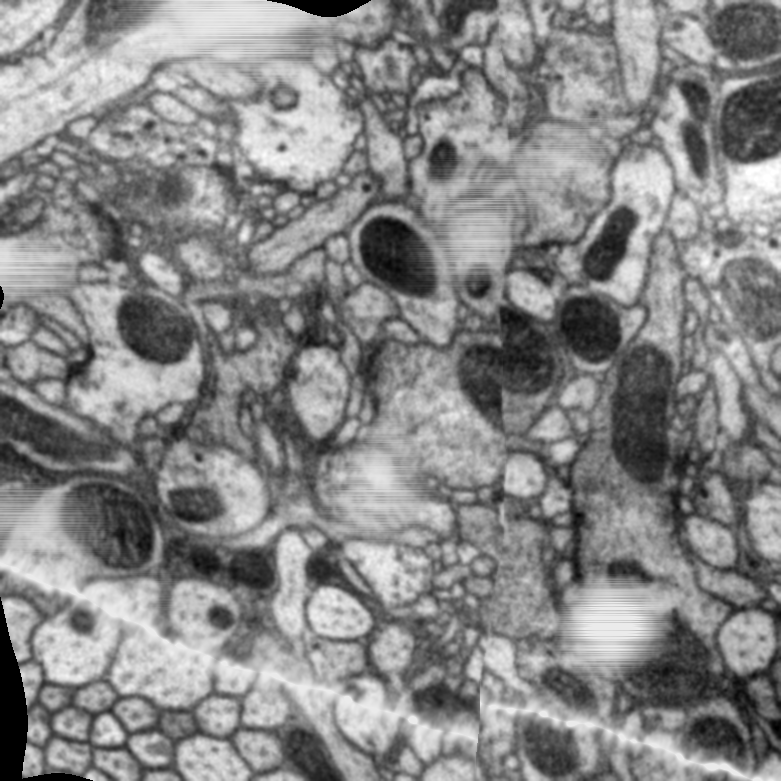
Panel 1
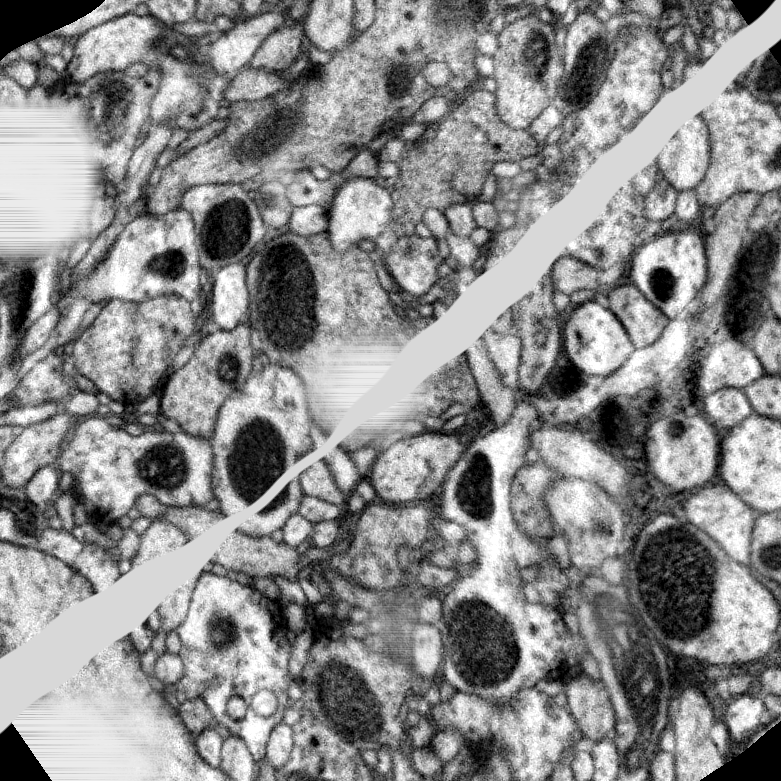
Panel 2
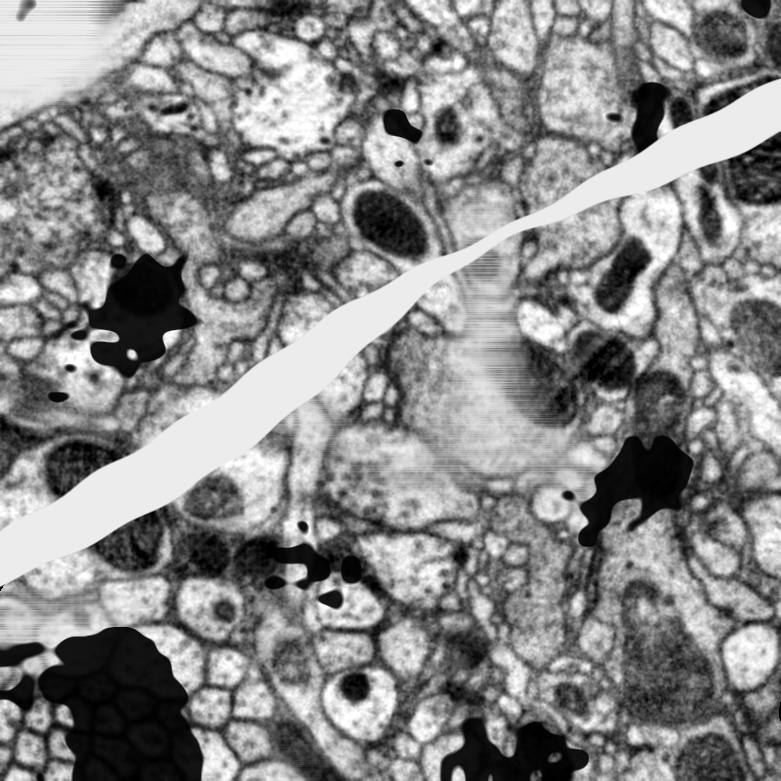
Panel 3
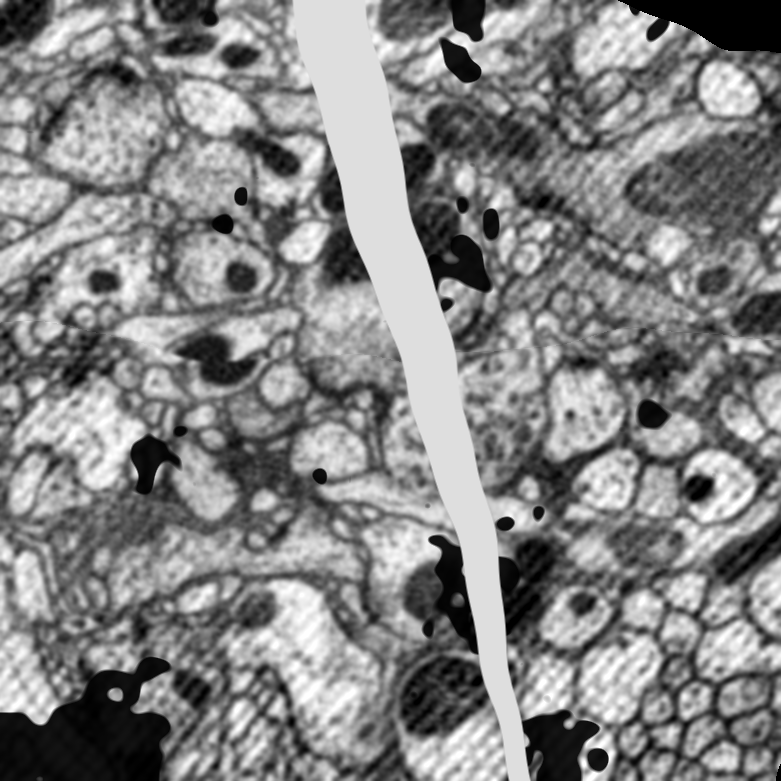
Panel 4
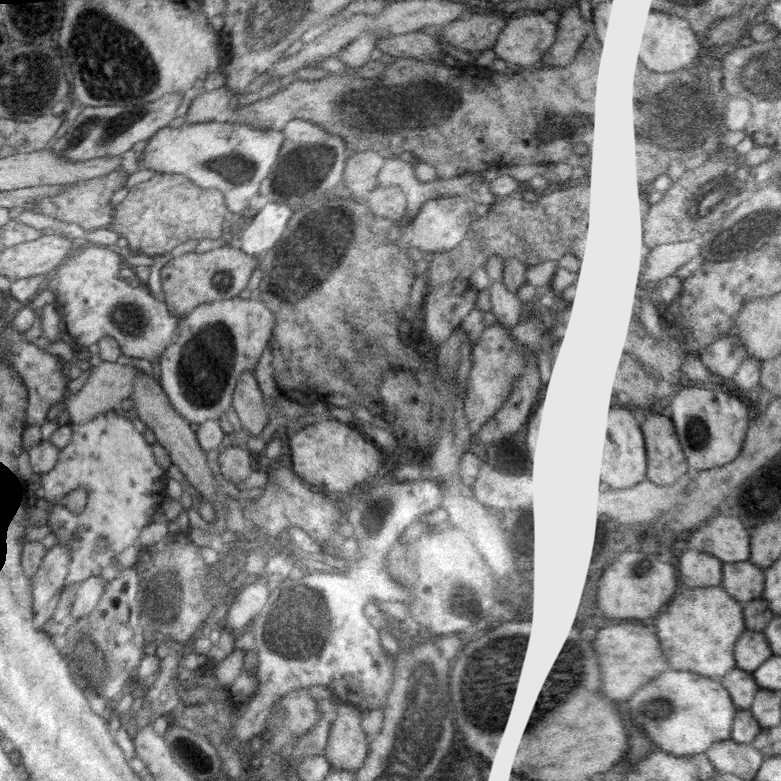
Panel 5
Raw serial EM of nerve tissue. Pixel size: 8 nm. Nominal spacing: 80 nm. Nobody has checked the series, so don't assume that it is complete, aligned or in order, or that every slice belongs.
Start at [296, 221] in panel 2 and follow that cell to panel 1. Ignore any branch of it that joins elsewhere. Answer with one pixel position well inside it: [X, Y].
[552, 425]

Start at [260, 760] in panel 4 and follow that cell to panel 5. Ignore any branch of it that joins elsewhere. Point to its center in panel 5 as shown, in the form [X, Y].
[348, 748]

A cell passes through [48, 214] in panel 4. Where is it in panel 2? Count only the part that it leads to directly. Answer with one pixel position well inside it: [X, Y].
[36, 449]

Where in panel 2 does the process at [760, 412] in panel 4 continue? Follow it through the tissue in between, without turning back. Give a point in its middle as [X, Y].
[683, 157]

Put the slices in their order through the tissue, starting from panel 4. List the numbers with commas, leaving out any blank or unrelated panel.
4, 3, 1, 5, 2

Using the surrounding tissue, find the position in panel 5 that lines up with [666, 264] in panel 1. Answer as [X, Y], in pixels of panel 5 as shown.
[247, 111]

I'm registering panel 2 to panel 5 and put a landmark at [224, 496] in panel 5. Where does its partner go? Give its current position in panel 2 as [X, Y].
[335, 572]

